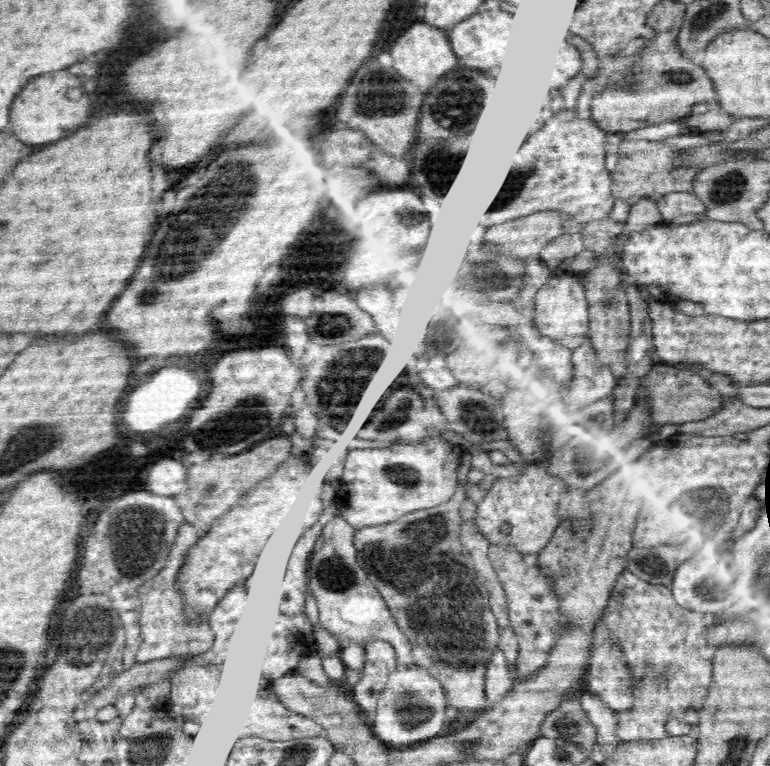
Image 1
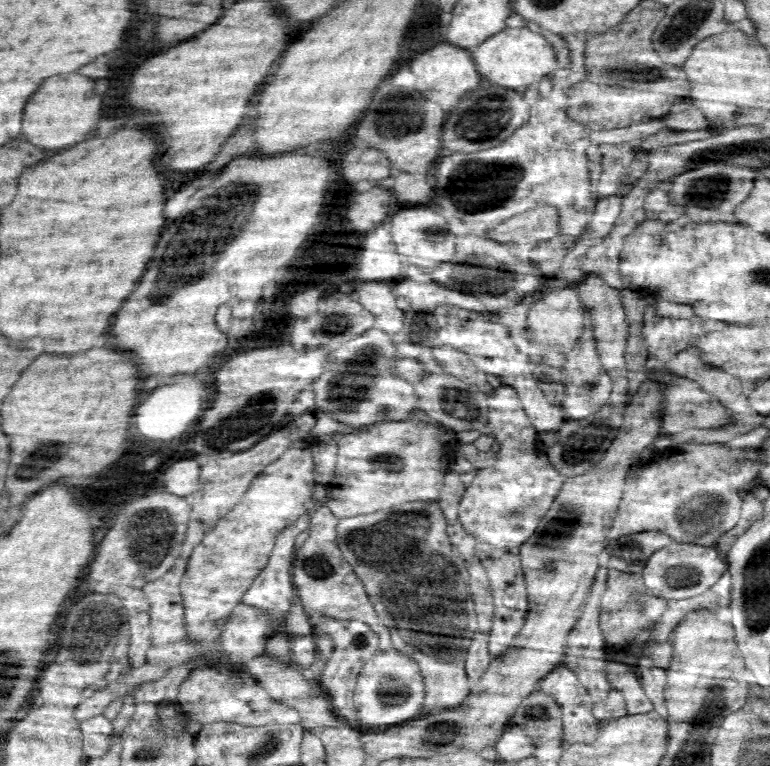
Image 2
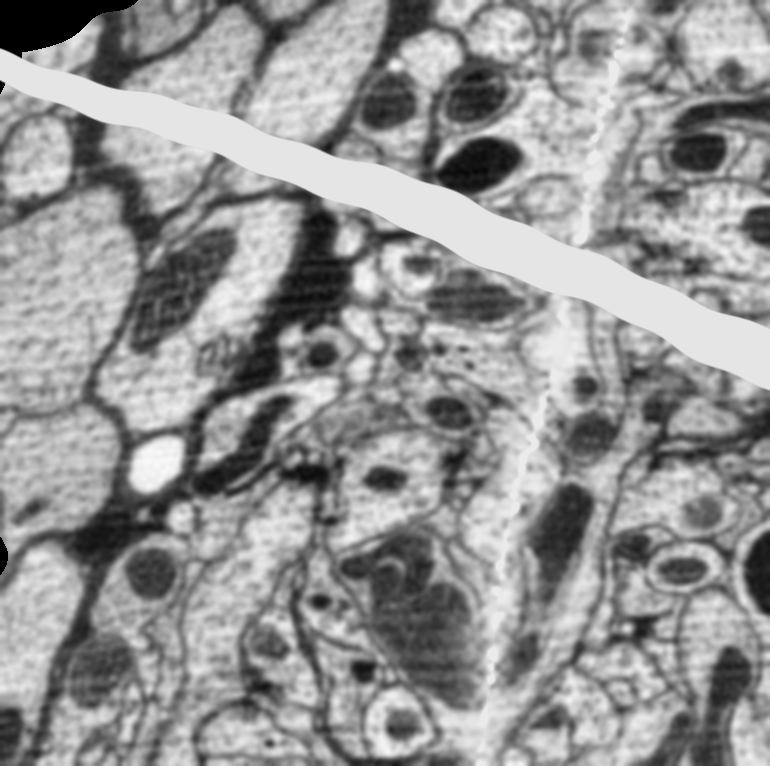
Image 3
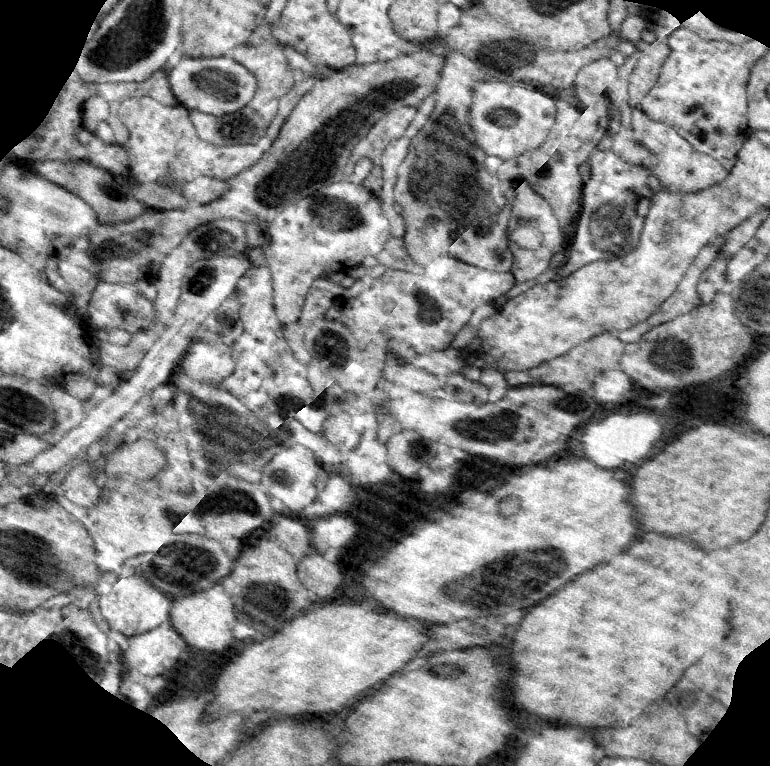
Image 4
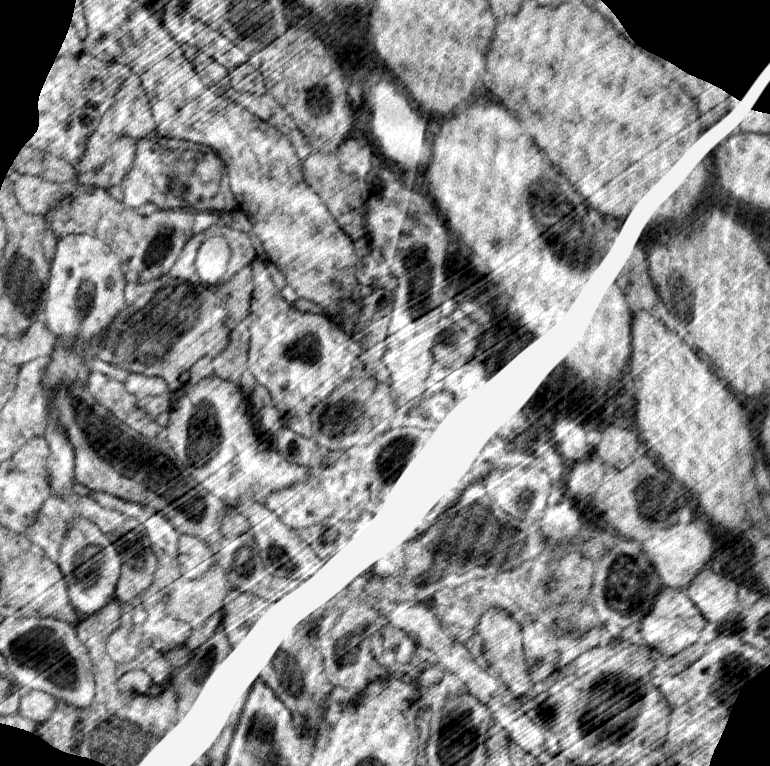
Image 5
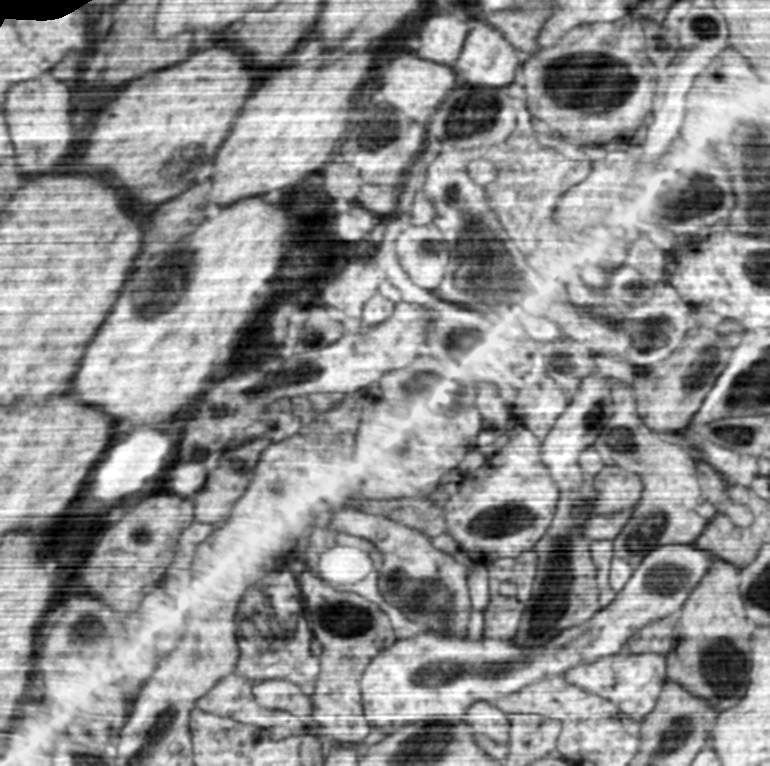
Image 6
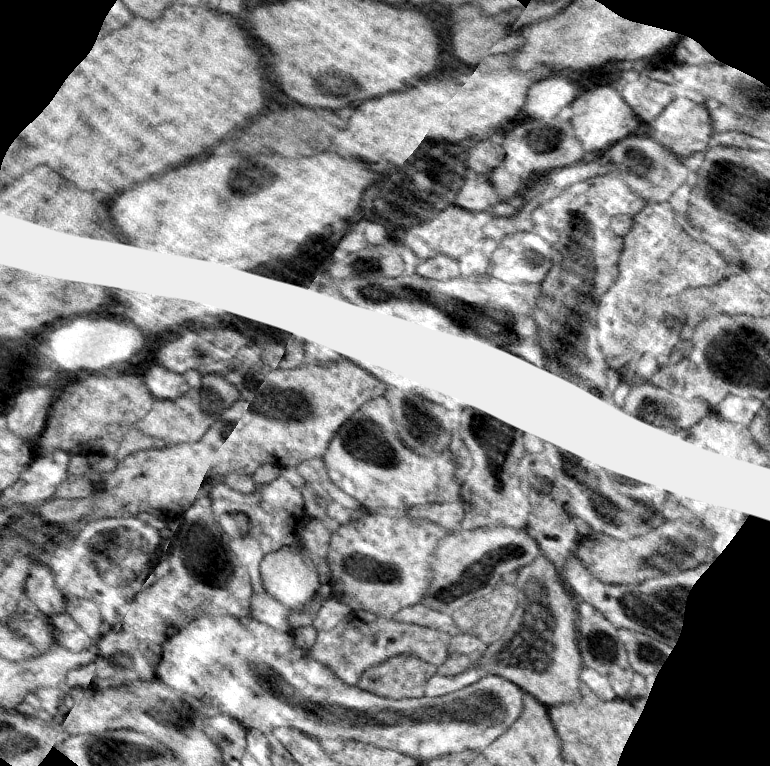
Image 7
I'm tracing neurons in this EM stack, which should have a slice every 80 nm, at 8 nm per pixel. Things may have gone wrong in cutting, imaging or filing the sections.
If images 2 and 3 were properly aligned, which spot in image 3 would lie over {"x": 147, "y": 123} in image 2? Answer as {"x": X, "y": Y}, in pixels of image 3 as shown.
{"x": 125, "y": 165}

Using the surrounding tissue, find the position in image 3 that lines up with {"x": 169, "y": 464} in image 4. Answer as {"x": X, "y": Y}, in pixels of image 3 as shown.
{"x": 532, "y": 199}

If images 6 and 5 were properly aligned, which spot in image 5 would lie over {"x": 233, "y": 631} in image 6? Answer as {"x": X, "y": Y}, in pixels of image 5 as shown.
{"x": 190, "y": 134}

